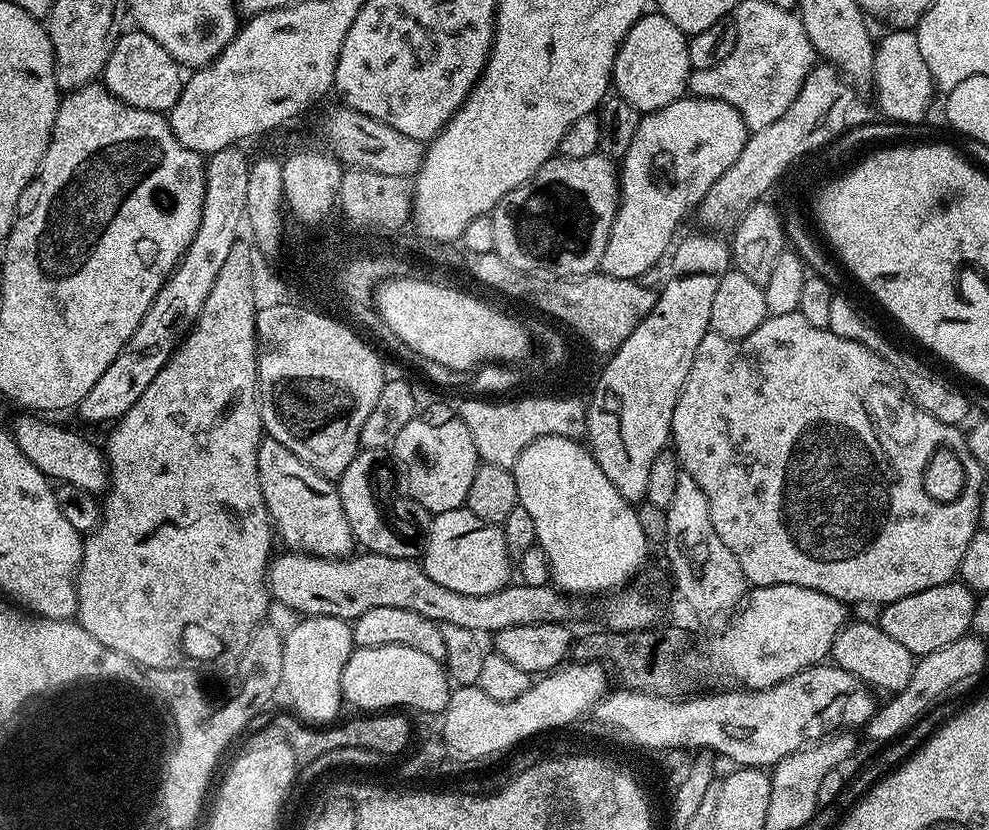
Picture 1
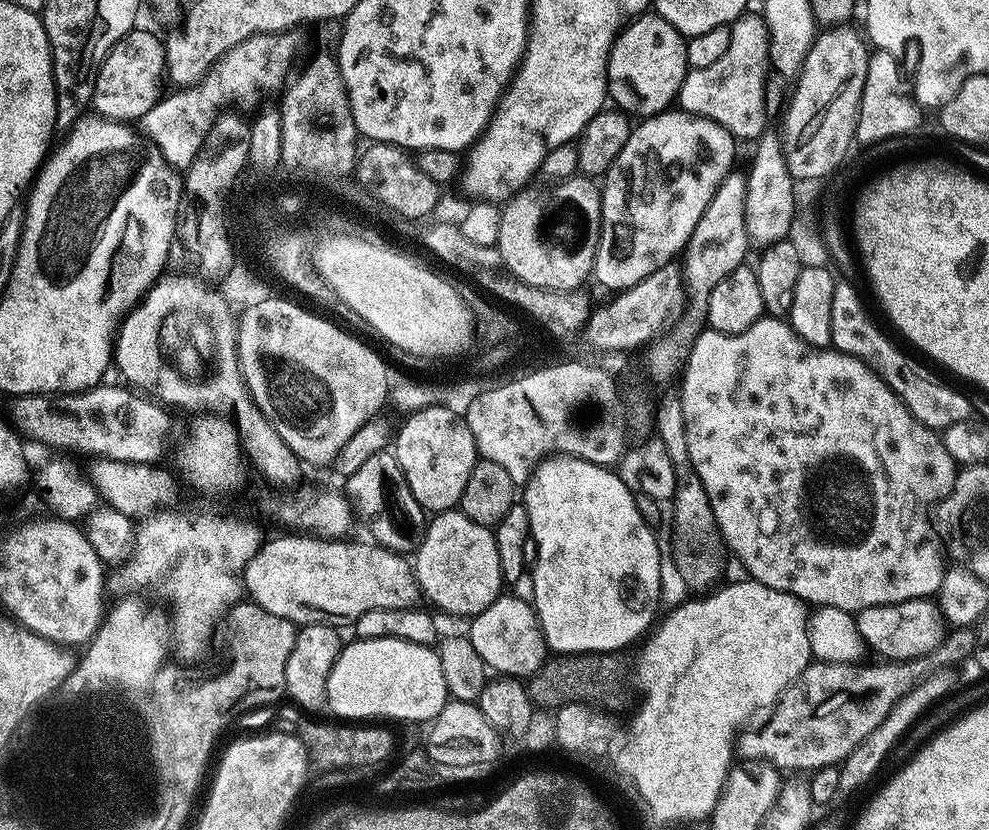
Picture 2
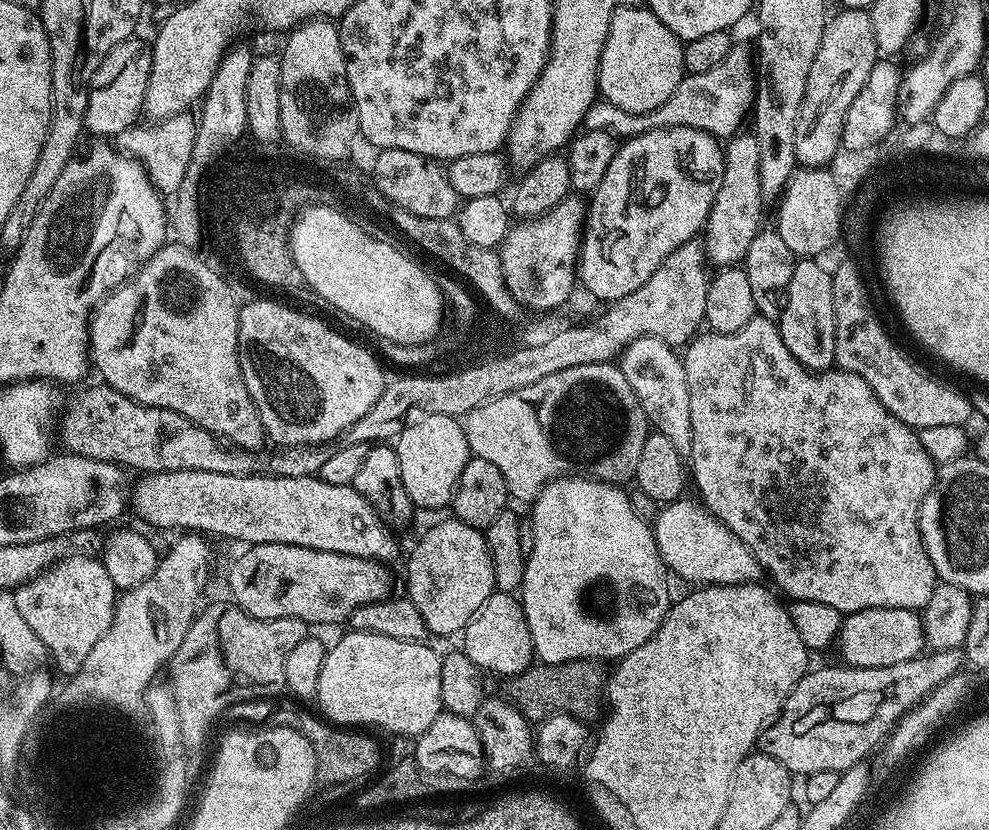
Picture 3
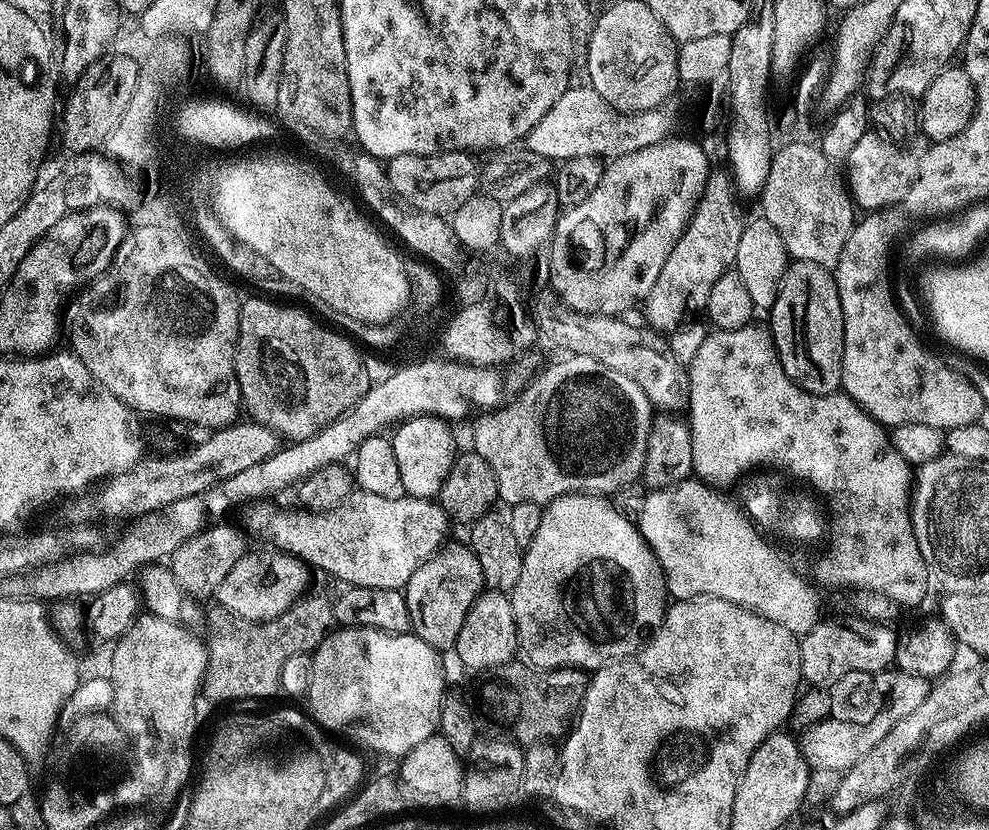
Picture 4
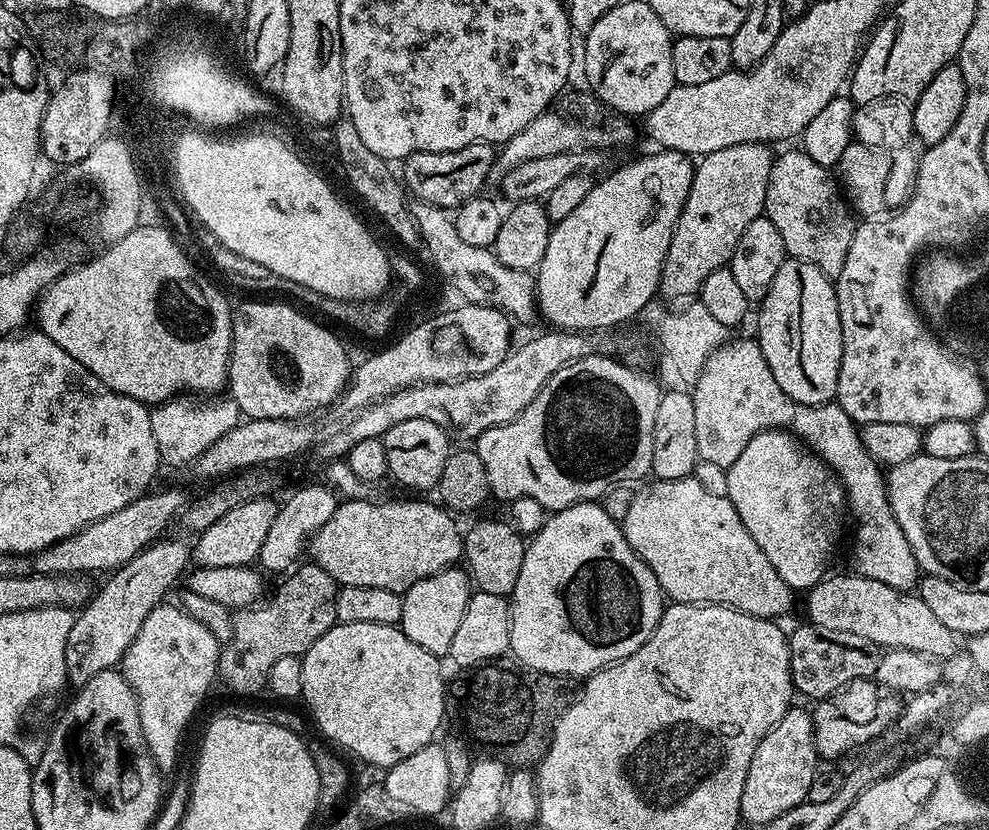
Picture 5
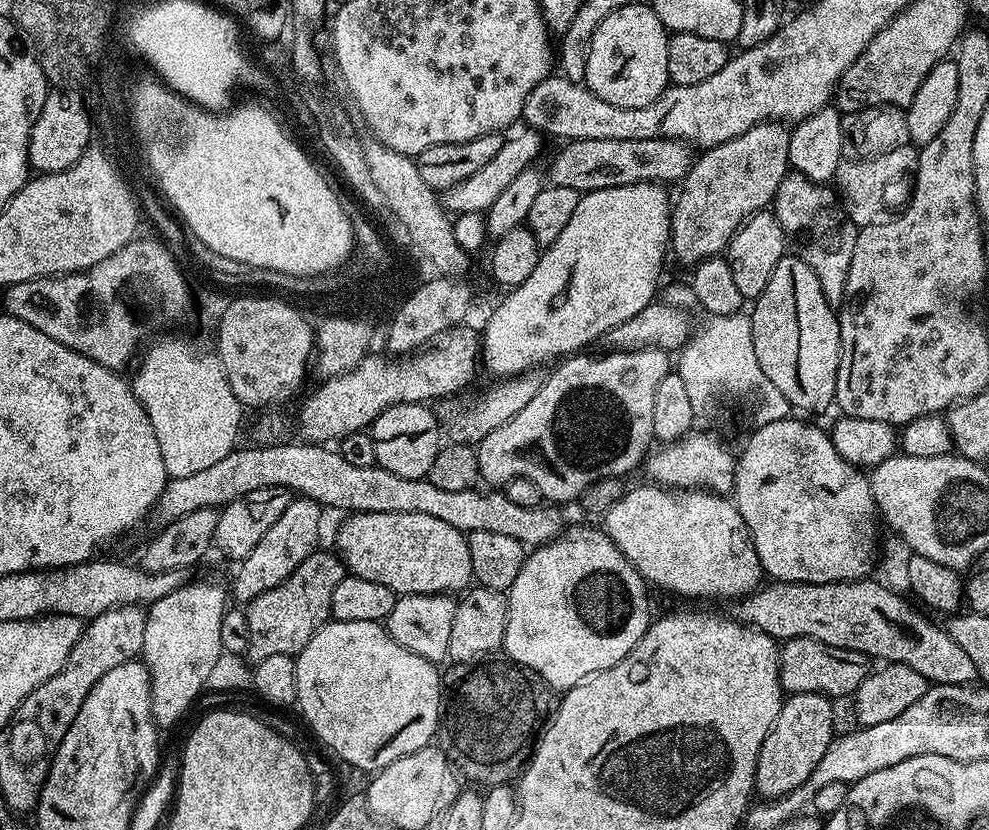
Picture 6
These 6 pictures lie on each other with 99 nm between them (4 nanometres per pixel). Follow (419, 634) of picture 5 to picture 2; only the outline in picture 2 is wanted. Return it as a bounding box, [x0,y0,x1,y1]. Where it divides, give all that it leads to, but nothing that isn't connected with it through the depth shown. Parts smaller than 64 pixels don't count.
[414,510,505,617]

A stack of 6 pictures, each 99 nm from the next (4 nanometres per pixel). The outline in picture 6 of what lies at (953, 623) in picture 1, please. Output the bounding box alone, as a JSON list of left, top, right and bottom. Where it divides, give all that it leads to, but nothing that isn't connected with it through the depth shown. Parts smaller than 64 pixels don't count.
[780,638,869,698]

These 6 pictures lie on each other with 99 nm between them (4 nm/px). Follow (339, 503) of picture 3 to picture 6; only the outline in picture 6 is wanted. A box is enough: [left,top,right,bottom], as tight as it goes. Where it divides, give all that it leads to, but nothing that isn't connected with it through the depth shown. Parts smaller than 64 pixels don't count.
[336,512,473,596]

